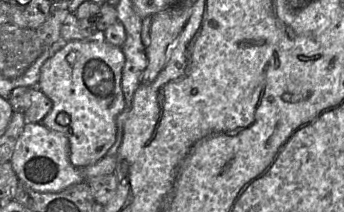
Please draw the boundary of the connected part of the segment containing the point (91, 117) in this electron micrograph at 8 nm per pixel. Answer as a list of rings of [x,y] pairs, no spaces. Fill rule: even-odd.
[[[92,37],[61,44],[41,68],[37,87],[52,101],[52,108],[42,124],[67,137],[70,161],[76,168],[83,169],[101,160],[116,140],[116,119],[125,107],[122,89],[124,64],[125,55],[121,47],[106,42],[102,37]]]

